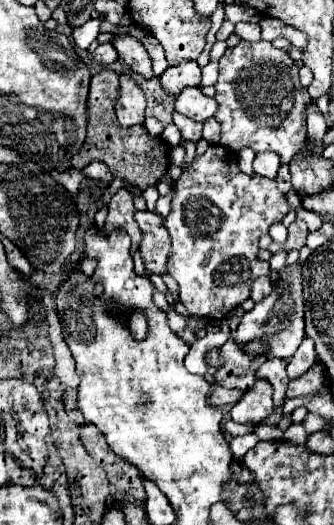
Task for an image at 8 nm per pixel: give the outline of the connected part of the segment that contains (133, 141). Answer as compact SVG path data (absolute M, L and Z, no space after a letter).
M102 70L92 76L90 82L90 94L88 94L88 134L80 148L80 152L74 156L72 166L76 170L84 170L90 162L100 160L104 162L112 176L122 178L124 182L136 186L140 192L144 192L148 186L154 186L160 182L170 168L170 144L162 138L152 138L143 125L135 125L134 128L122 128L116 120L114 102L118 96L119 75L112 70Z

